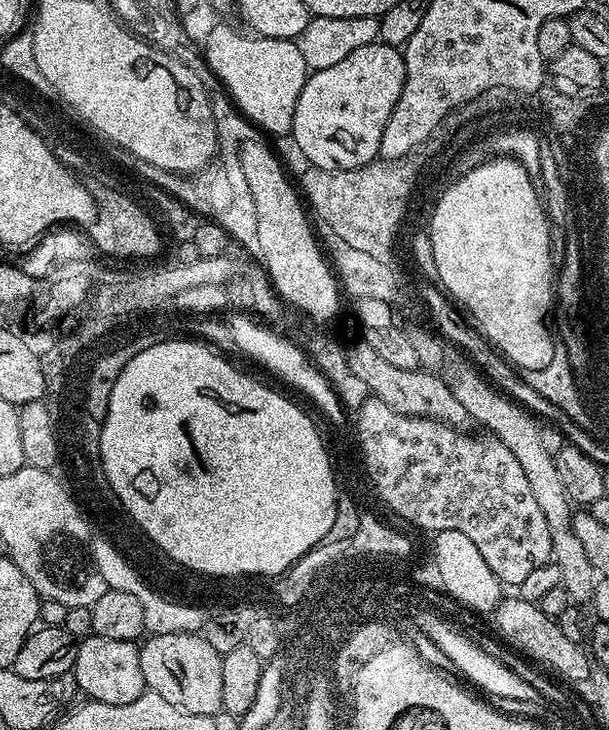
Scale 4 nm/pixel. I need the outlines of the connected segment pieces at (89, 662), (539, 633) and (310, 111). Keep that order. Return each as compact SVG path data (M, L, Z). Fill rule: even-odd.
M87 636L78 643L78 658L74 669L76 687L84 692L89 701L97 704L113 704L122 706L126 702L134 702L145 692L142 678L142 662L140 661L140 644L130 642L114 642L114 638Z
M519 594L505 595L496 607L494 619L496 619L497 628L495 631L500 639L508 647L515 648L517 652L527 656L541 669L547 670L557 677L565 676L568 680L576 680L575 682L587 681L590 671L590 656L585 645L583 648L582 645L575 644L574 636L566 634L559 619L550 614L542 614L539 604L526 602Z
M379 42L362 46L335 66L309 75L298 106L294 106L290 139L298 142L298 150L306 154L314 168L338 170L370 164L380 156L382 130L390 122L390 114L394 114L403 85L401 49Z

